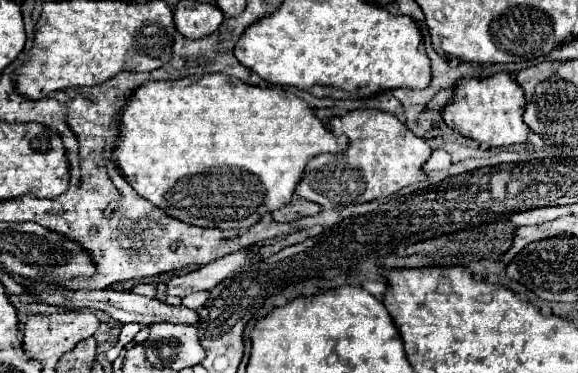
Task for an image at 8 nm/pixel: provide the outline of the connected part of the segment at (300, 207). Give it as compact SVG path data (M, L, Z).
M296 198L290 202L288 210L276 210L272 212L272 218L278 220L278 222L294 222L298 218L304 218L304 216L316 216L320 214L320 206L314 204L314 202L308 202L308 200L302 200L302 198Z

